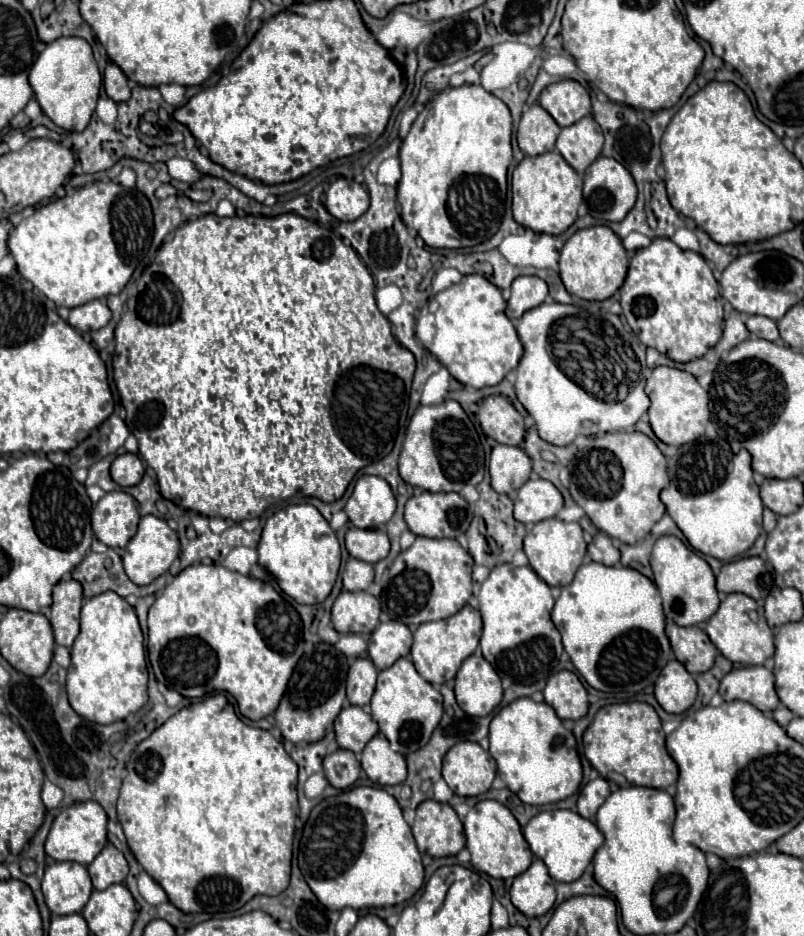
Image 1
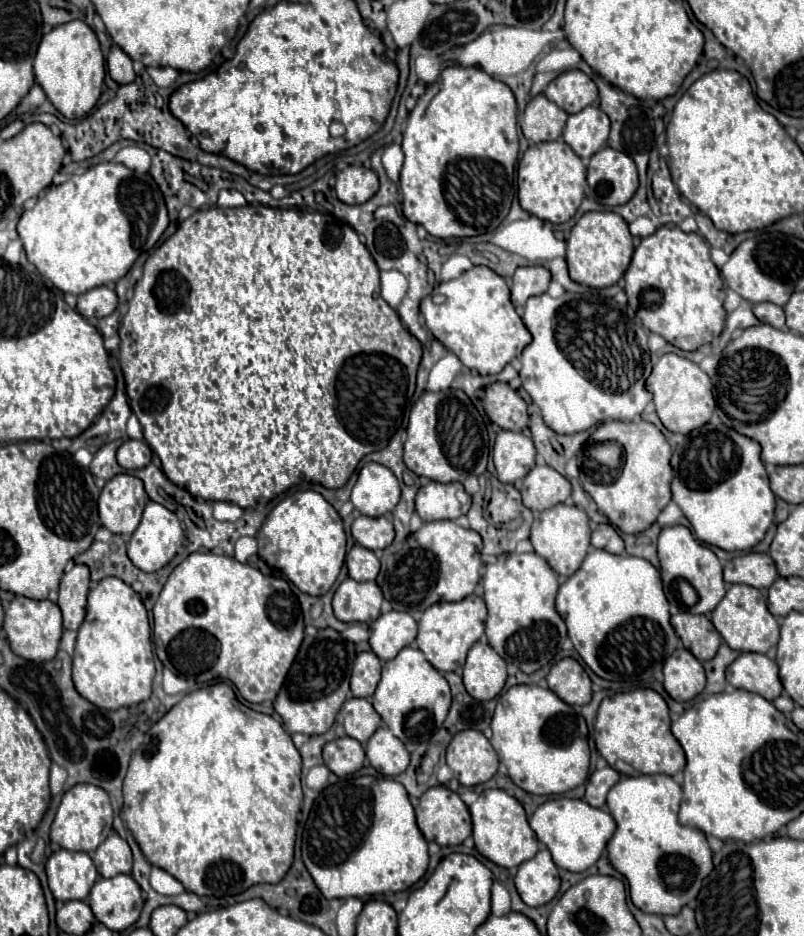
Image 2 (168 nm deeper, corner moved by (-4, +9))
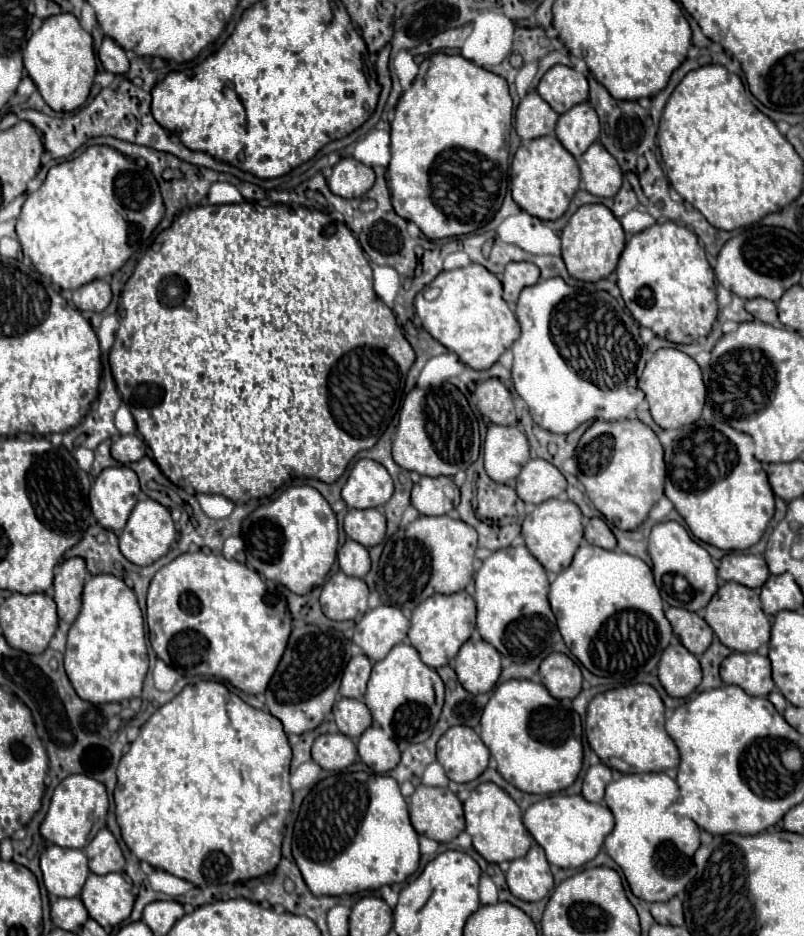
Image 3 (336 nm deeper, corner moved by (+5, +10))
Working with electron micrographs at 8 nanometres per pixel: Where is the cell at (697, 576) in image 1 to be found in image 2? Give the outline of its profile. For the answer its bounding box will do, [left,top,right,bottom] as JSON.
[658,525,726,613]

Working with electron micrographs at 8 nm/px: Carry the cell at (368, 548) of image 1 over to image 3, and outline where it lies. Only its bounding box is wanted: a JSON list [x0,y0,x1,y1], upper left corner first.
[343,508,385,548]

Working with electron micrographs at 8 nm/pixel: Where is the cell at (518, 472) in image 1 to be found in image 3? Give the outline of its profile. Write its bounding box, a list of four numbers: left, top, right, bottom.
[483,424,529,482]

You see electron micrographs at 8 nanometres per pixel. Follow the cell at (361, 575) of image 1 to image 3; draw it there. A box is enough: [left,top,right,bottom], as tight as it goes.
[337,540,371,578]

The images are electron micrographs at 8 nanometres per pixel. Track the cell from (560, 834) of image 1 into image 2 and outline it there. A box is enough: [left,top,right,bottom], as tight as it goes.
[530,797,616,871]

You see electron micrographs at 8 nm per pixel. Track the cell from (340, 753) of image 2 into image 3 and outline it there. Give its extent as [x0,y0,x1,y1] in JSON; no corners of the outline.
[311,734,357,770]

